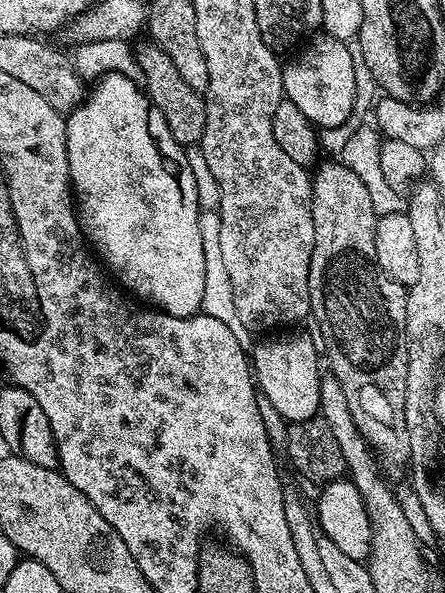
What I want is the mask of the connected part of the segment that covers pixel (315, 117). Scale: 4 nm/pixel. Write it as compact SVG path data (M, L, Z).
M326 33L312 34L308 41L289 61L284 62L282 92L286 100L291 101L316 128L333 128L344 123L353 110L355 73L350 46Z

